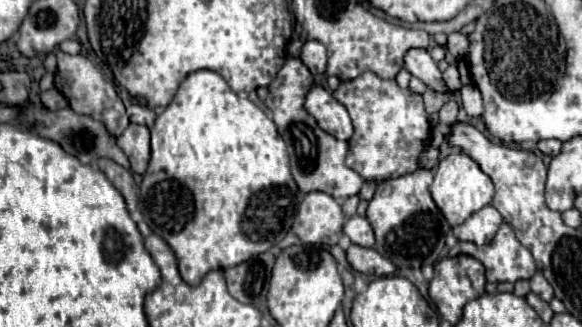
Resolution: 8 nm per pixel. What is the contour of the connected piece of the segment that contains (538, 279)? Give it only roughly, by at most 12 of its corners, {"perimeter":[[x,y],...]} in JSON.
{"perimeter":[[540,271],[530,279],[530,289],[550,303],[552,287]]}

